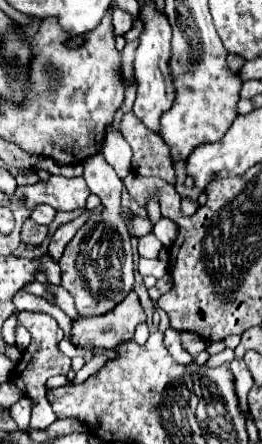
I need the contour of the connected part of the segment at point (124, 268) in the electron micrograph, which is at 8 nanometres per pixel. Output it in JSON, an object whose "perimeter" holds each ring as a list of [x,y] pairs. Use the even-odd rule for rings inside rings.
{"perimeter":[[[97,154],[85,162],[83,178],[93,194],[101,198],[103,212],[91,214],[89,220],[77,230],[73,240],[67,244],[59,266],[63,276],[63,288],[73,294],[77,312],[81,316],[97,316],[115,308],[133,288],[133,256],[131,238],[121,218],[121,192],[123,182],[115,170],[105,162],[103,154]]]}

